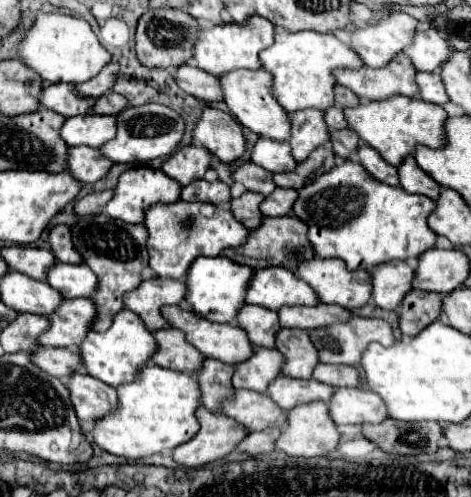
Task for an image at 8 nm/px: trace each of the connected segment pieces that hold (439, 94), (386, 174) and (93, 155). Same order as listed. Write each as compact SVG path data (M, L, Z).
M417 72L415 82L419 86L419 98L433 104L445 104L449 98L445 94L441 76L437 72Z
M363 142L359 144L357 152L355 152L355 158L359 162L363 162L363 168L373 176L377 178L379 182L385 182L389 186L399 186L399 178L397 178L397 168L387 164L371 146L363 146Z
M73 146L69 148L69 154L67 154L67 166L69 166L71 176L77 182L89 184L89 182L97 182L99 178L103 178L113 166L113 162L103 158L97 148Z

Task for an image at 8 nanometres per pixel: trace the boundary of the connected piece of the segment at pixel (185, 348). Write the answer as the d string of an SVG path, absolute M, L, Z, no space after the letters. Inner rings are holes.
M163 328L163 330L155 330L153 336L157 340L157 350L151 358L153 364L195 376L205 356L199 350L195 350L191 344L187 344L181 330Z

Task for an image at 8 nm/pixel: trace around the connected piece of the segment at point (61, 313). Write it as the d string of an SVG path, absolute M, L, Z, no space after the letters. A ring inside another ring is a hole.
M75 298L67 300L57 306L53 314L49 314L51 328L39 336L41 346L55 346L55 348L67 348L67 346L79 346L85 334L89 332L91 320L95 318L95 304L89 298Z

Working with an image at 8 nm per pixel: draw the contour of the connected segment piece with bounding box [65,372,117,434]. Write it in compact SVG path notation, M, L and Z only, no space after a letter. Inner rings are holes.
M73 372L69 374L65 382L71 402L75 406L75 414L81 422L81 428L85 434L89 434L93 422L101 416L105 416L113 406L115 406L115 388L107 386L105 382L83 374L83 372Z

